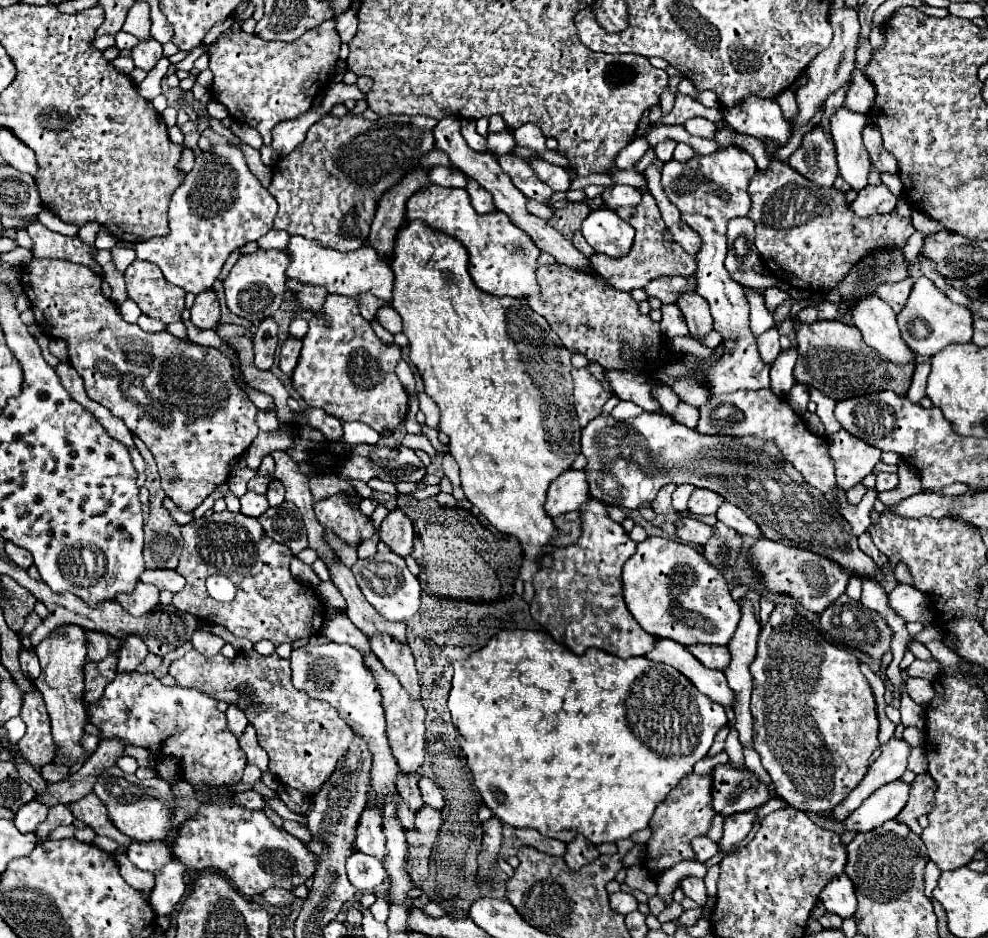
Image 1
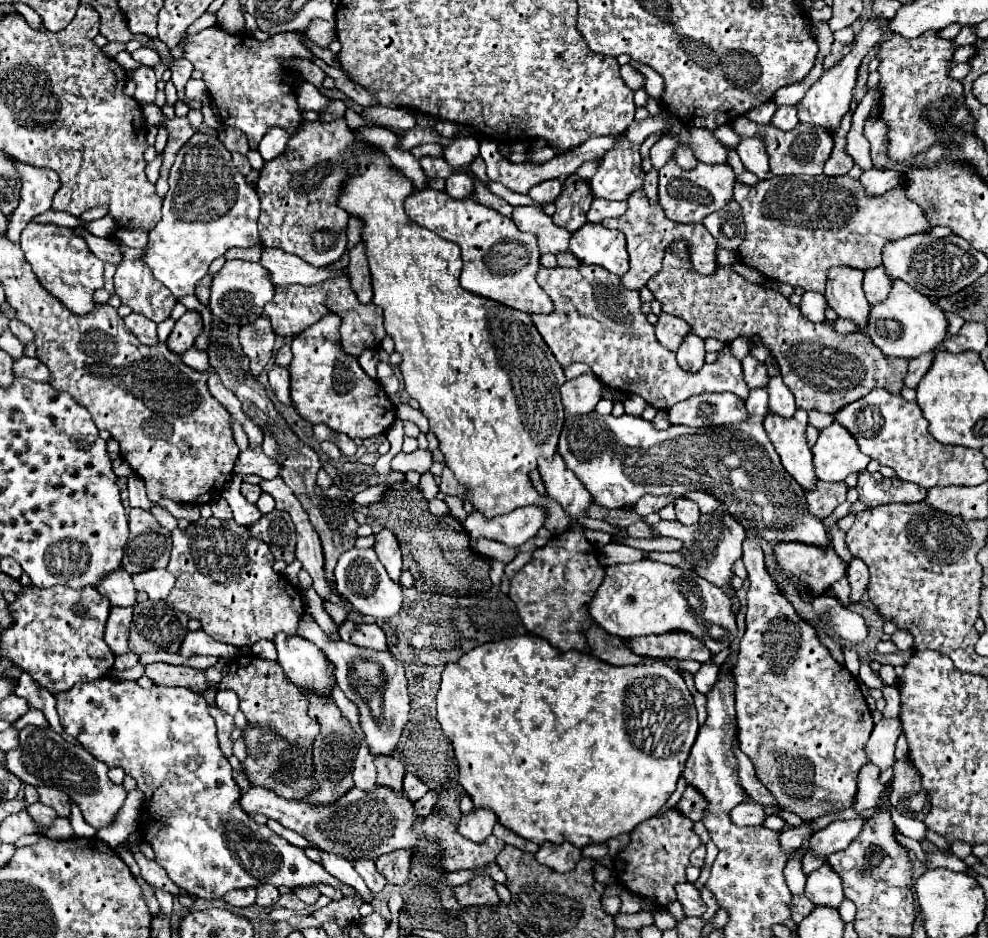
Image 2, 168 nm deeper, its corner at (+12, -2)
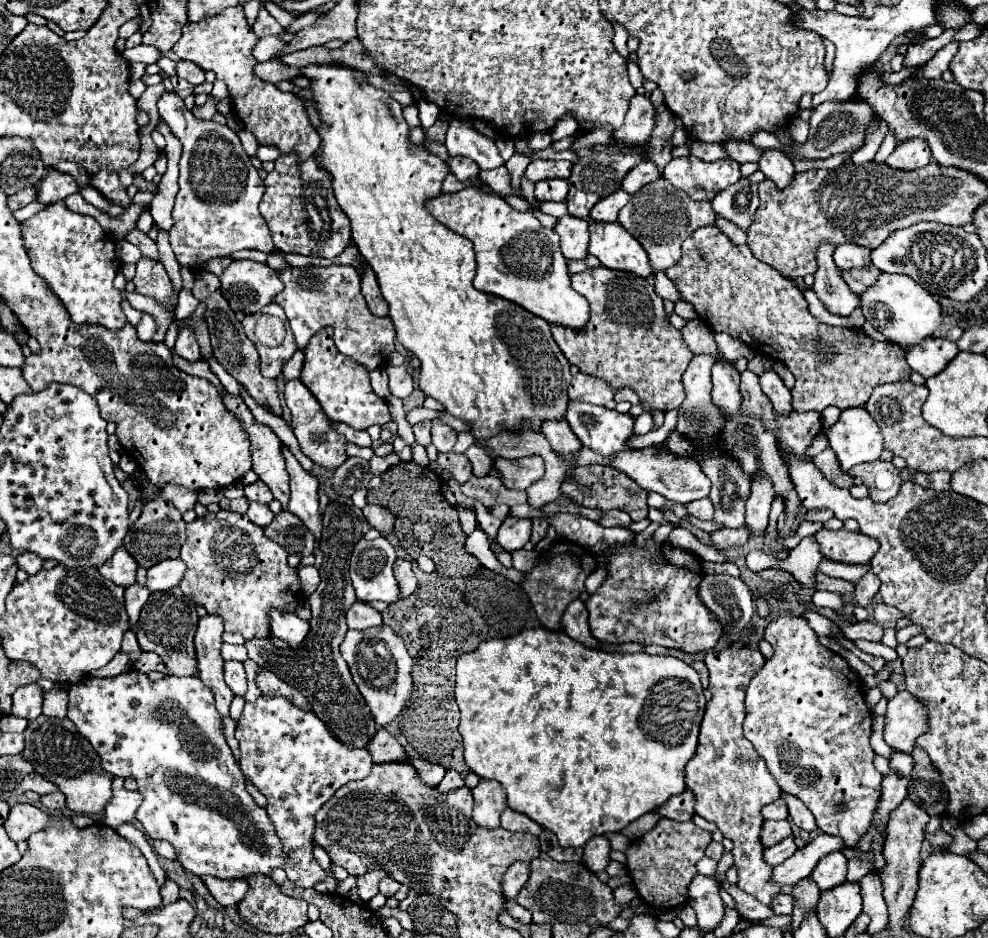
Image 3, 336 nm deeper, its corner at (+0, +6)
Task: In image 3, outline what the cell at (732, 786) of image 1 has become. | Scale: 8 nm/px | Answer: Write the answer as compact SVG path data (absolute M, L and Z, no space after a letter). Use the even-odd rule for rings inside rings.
M684 790L682 794L674 796L670 802L666 802L662 808L658 808L660 816L670 818L670 820L678 820L678 822L686 822L694 818L694 792L692 790Z

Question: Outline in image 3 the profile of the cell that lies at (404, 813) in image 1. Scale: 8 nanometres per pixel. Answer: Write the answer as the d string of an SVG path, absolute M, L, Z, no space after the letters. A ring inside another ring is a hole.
M260 696L254 704L246 704L236 738L242 752L240 768L268 798L268 816L282 836L286 852L290 852L290 862L284 868L288 880L300 888L314 888L330 876L312 856L314 814L340 786L368 776L374 766L370 752L340 746L314 712L306 712L280 696Z

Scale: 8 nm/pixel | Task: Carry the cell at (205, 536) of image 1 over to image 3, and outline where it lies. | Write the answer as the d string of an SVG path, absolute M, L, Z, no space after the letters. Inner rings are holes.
M220 510L218 514L206 514L196 518L186 526L186 542L182 544L180 558L186 562L188 570L180 582L180 588L186 596L190 596L196 604L204 606L208 614L216 614L224 620L226 632L238 632L246 640L270 636L270 612L296 612L296 608L304 602L300 592L300 578L296 568L290 568L286 558L286 550L280 548L274 540L266 538L258 524L252 524L246 514Z

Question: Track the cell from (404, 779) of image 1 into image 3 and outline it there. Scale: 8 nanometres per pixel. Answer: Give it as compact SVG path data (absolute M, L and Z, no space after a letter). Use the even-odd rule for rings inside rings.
M380 728L368 744L368 752L374 756L376 764L388 764L388 762L408 762L406 750L398 744L398 740L384 728Z

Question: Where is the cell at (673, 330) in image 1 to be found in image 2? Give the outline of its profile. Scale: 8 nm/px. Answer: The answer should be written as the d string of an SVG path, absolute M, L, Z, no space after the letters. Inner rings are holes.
M660 314L660 320L656 324L656 338L670 352L678 352L682 340L688 336L688 332L690 332L690 326L686 322L682 322L680 318L670 316L670 314Z

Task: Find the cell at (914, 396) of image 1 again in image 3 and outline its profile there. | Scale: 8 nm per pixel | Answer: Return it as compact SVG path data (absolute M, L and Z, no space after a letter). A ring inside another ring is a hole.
M930 338L918 346L906 348L906 360L910 368L922 374L924 378L930 378L942 372L956 354L958 354L958 346L948 338Z

